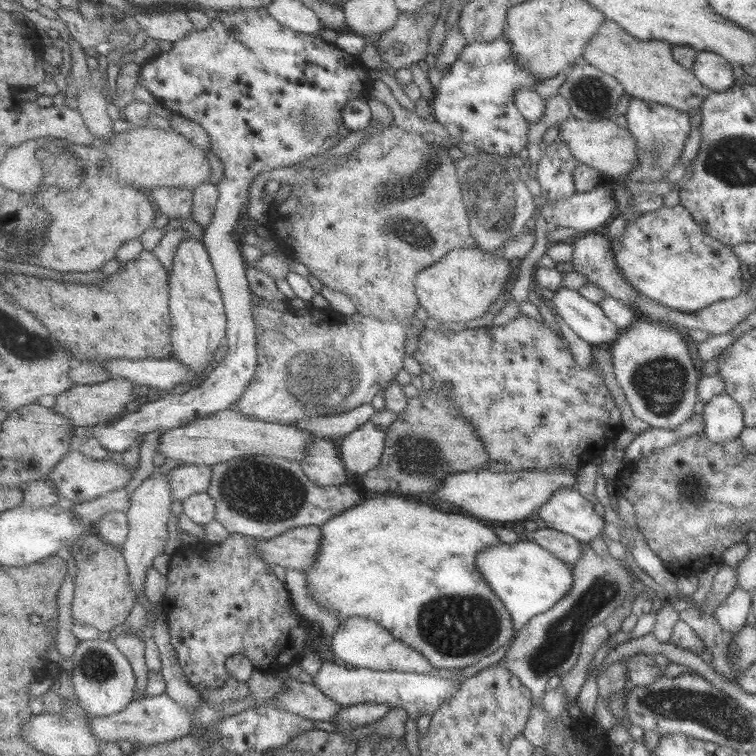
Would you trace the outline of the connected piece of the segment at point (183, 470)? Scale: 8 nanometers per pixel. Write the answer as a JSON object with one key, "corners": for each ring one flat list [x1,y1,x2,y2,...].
{"corners":[[181,465,169,473,172,501,183,502,195,494,208,492,212,485,213,468,205,465]]}

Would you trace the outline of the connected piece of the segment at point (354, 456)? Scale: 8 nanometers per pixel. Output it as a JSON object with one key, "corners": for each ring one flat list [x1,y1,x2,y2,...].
{"corners":[[373,421,360,426,338,442,345,467,350,474,365,476,381,464,386,445,386,429]]}

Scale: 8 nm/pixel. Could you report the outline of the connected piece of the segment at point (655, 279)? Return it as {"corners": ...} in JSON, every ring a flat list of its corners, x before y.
{"corners":[[680,204,673,207,663,205,634,219,625,219,623,233,610,239,610,249,620,274,640,295,673,310,695,313,711,303,735,298,745,290,739,270,741,262,730,247,707,236,692,219,691,213]]}

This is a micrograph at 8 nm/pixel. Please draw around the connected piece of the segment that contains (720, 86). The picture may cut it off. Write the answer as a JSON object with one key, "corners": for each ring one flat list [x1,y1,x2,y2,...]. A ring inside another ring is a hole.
{"corners":[[696,51,691,71,696,79,713,92,728,91,734,84,732,65,721,55,709,51]]}

